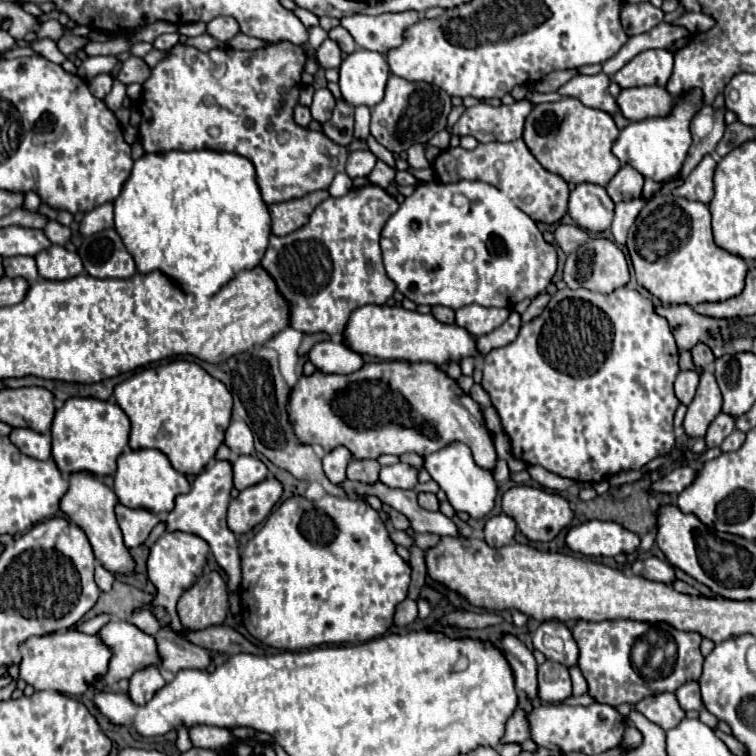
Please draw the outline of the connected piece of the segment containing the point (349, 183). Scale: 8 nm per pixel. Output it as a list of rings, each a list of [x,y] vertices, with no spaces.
[[[339,172],[333,180],[333,184],[329,186],[329,194],[331,196],[345,196],[351,188],[353,188],[353,180],[345,172]]]

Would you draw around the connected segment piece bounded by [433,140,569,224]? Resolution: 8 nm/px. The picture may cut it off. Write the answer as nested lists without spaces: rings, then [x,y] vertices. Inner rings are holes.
[[[513,140],[507,144],[491,142],[479,144],[475,150],[463,148],[447,148],[439,154],[433,162],[433,170],[437,180],[441,182],[457,182],[457,180],[481,180],[499,188],[505,196],[509,196],[519,210],[531,216],[535,222],[555,224],[567,212],[567,198],[569,198],[569,184],[549,170],[545,170],[527,144],[523,140]]]

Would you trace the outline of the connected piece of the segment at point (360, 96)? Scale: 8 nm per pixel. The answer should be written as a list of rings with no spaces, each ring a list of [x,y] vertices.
[[[357,48],[339,66],[339,86],[351,106],[375,106],[383,100],[389,66],[379,52]]]

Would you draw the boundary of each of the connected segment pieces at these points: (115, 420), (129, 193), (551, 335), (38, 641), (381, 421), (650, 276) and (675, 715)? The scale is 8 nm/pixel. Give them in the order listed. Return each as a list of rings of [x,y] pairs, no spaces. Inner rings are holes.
[[[69,398],[63,408],[55,412],[51,436],[53,460],[63,476],[87,470],[101,478],[115,472],[115,460],[129,442],[129,418],[115,402],[97,398]]]
[[[169,150],[169,152],[161,152],[161,154],[143,154],[139,160],[135,160],[129,182],[125,182],[119,198],[113,202],[115,204],[115,228],[119,232],[119,236],[123,238],[123,244],[127,246],[129,254],[135,258],[137,270],[141,274],[153,272],[153,270],[161,270],[163,274],[167,274],[171,280],[175,280],[185,292],[193,294],[193,296],[211,296],[215,294],[223,284],[227,284],[231,278],[235,278],[237,272],[245,270],[245,268],[253,268],[261,262],[267,242],[269,242],[269,234],[271,234],[271,216],[267,210],[267,204],[261,198],[259,186],[255,182],[255,168],[253,164],[235,154],[235,152],[215,152],[215,150],[191,150],[191,152],[183,152],[183,150]]]
[[[563,288],[551,296],[547,308],[535,320],[521,326],[515,342],[507,344],[503,348],[495,348],[485,356],[481,384],[489,392],[491,402],[501,416],[501,424],[503,424],[503,430],[507,430],[507,434],[511,438],[515,458],[519,458],[519,452],[521,452],[521,460],[525,460],[531,466],[539,464],[539,466],[547,468],[549,472],[573,478],[577,482],[593,482],[595,484],[595,482],[601,482],[605,478],[619,474],[619,472],[625,472],[625,470],[639,470],[641,466],[645,466],[653,458],[665,456],[673,450],[673,446],[675,446],[673,416],[675,416],[677,406],[681,404],[677,400],[677,396],[673,394],[673,380],[679,372],[677,358],[679,358],[679,354],[677,354],[675,338],[669,330],[667,320],[657,316],[653,312],[651,300],[643,298],[637,290],[617,288],[611,294],[599,294],[599,292],[591,292],[585,288],[579,288],[579,290]]]
[[[77,628],[53,632],[47,636],[33,636],[27,642],[23,642],[21,652],[23,652],[23,660],[19,664],[21,680],[31,684],[35,690],[57,690],[57,692],[63,692],[69,696],[85,694],[87,684],[97,684],[99,676],[103,676],[103,672],[107,672],[107,664],[111,662],[111,648],[107,648],[107,644],[103,644],[103,640],[99,640],[97,634],[83,634]]]
[[[387,360],[387,362],[367,362],[363,364],[363,368],[359,368],[359,372],[351,372],[347,376],[343,374],[329,374],[329,372],[319,372],[315,370],[313,374],[303,374],[297,384],[291,388],[291,396],[289,396],[289,412],[291,412],[291,428],[295,428],[295,436],[299,436],[299,444],[319,444],[323,446],[325,452],[331,452],[339,446],[345,446],[351,452],[353,460],[365,460],[365,458],[379,458],[383,454],[405,454],[405,452],[415,452],[419,456],[429,456],[433,452],[439,452],[441,448],[445,448],[447,444],[453,442],[463,442],[471,448],[475,464],[479,464],[481,468],[495,472],[495,464],[497,464],[497,454],[495,454],[495,444],[493,444],[493,436],[489,432],[489,428],[485,426],[485,418],[481,412],[479,402],[475,402],[467,392],[463,392],[463,388],[457,384],[457,380],[451,380],[451,376],[447,376],[445,370],[441,370],[437,364],[427,364],[427,362],[401,362],[401,360]]]
[[[673,194],[651,198],[629,230],[627,248],[637,282],[663,304],[697,306],[701,302],[723,302],[743,292],[747,264],[741,256],[715,244],[711,212],[703,202]]]
[[[663,692],[649,696],[647,700],[641,700],[635,704],[635,710],[641,712],[645,718],[649,718],[653,724],[659,724],[663,730],[675,728],[685,718],[685,712],[681,710],[679,702],[675,700],[675,694]]]

